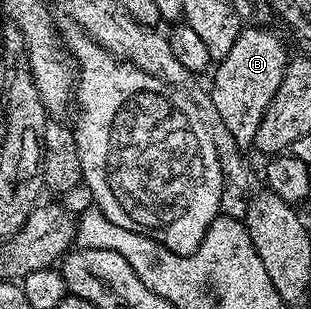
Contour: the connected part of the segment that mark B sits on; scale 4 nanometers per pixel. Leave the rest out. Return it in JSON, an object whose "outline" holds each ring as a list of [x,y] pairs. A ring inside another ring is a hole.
{"outline":[[[251,24],[240,29],[239,34],[233,40],[233,48],[229,48],[229,52],[224,58],[218,59],[214,67],[215,79],[211,82],[209,100],[221,116],[221,124],[229,130],[229,136],[241,148],[250,147],[254,143],[263,114],[269,108],[273,96],[277,96],[277,88],[281,88],[281,80],[285,76],[285,68],[289,61],[289,53],[287,54],[286,48],[283,47],[282,40],[273,31],[266,30],[267,28],[263,24]]]}

